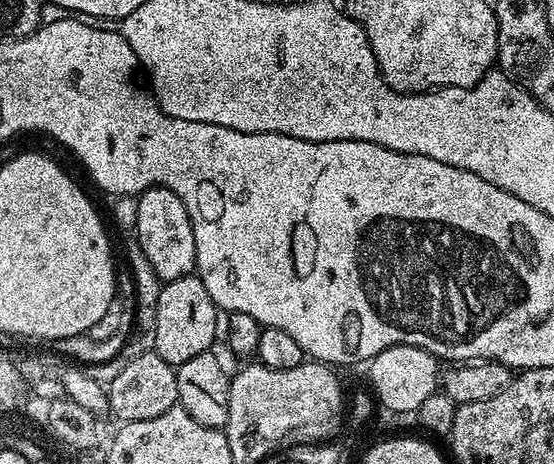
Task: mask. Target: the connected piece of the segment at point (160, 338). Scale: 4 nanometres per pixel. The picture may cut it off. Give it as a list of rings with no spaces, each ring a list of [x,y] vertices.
[[[197,274],[176,278],[163,283],[160,302],[156,302],[156,336],[152,351],[164,362],[175,366],[204,354],[215,346],[214,339],[220,336],[220,309],[212,302],[208,290]]]

